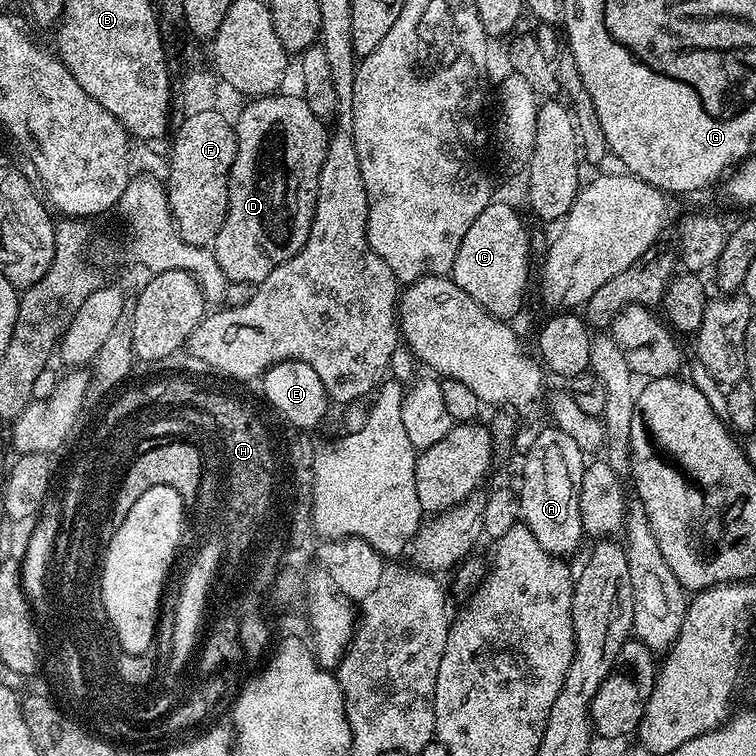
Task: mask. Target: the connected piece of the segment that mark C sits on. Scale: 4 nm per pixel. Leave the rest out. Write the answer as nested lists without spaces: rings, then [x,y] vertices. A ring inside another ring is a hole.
[[[490,203],[478,218],[474,218],[462,246],[458,246],[458,258],[450,279],[478,306],[497,318],[512,318],[524,304],[528,292],[528,275],[532,272],[532,244],[528,241],[528,228],[515,207]]]

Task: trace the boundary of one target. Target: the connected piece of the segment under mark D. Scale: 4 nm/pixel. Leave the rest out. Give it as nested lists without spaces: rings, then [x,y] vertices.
[[[273,94],[270,96],[261,96],[247,101],[248,104],[240,112],[240,117],[235,117],[234,127],[236,129],[236,157],[234,166],[228,175],[228,209],[226,210],[226,222],[222,222],[222,230],[218,230],[216,239],[212,241],[210,250],[216,256],[218,266],[222,274],[230,282],[250,282],[251,284],[260,284],[270,274],[270,270],[277,268],[282,262],[292,260],[302,250],[306,238],[310,234],[310,226],[314,218],[316,209],[316,199],[318,198],[318,178],[322,174],[322,162],[326,158],[328,149],[329,129],[324,129],[325,121],[310,110],[310,106],[304,101],[303,95],[284,96],[285,94]]]

